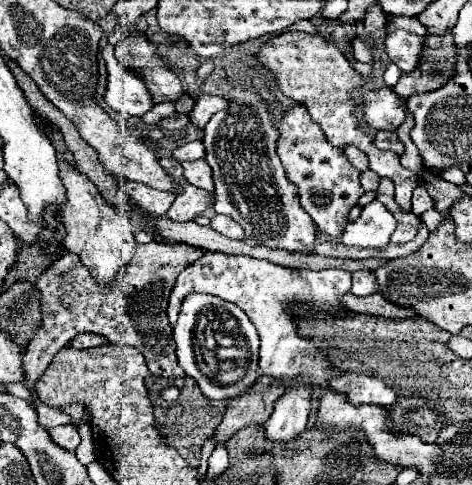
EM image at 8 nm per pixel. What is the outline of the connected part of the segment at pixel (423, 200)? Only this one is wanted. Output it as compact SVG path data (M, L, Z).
M422 186L415 188L411 202L412 212L417 216L420 216L426 210L434 208L432 198L429 196L427 190Z

